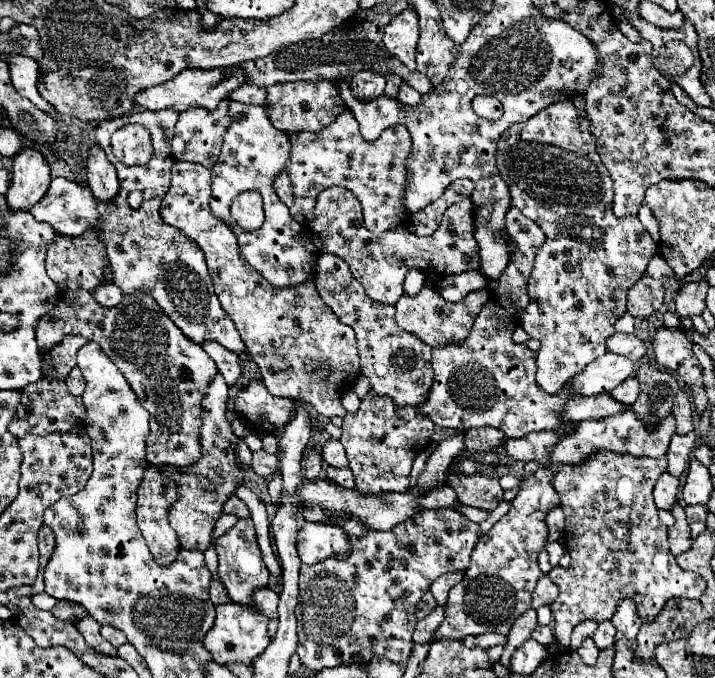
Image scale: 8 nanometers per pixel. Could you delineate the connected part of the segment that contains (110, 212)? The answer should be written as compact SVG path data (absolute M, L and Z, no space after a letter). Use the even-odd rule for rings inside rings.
M164 108L156 112L144 110L144 112L134 112L128 116L104 120L96 128L96 138L98 144L104 148L106 154L110 154L112 164L116 166L120 190L116 198L110 202L96 202L92 200L92 190L78 186L72 180L66 178L54 178L46 196L30 208L30 214L38 222L48 222L58 234L66 236L78 236L88 228L94 228L96 222L102 224L100 236L108 248L108 258L112 272L116 276L114 284L122 288L122 292L148 292L154 296L154 300L162 306L162 310L172 318L172 322L182 330L182 334L192 340L194 344L202 344L208 340L214 340L228 348L230 352L244 354L246 346L238 334L238 330L232 324L232 318L222 310L218 296L214 292L210 274L206 270L206 260L204 252L198 248L194 240L184 236L180 230L174 226L164 224L160 218L160 202L164 194L170 188L170 178L172 178L172 152L170 152L170 140L174 136L174 126L178 122L178 114L174 108ZM122 124L142 124L152 134L152 145L154 156L150 158L148 164L144 166L124 166L120 160L110 150L110 136L120 128ZM132 190L140 190L144 194L144 202L138 210L132 210L126 202L126 196Z

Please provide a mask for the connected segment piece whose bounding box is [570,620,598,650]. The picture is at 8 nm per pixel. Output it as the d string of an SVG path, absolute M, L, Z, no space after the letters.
M590 620L580 622L580 624L574 628L574 632L572 632L572 644L570 644L570 648L572 648L572 650L578 650L580 644L582 644L588 636L592 636L592 632L596 632L596 628L598 628L596 622L590 622Z

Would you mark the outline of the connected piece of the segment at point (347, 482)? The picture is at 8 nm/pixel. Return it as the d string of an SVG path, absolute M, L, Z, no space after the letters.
M326 468L326 474L328 474L328 478L336 480L340 486L354 488L354 476L352 476L350 468L342 468L340 472L336 472L336 468Z

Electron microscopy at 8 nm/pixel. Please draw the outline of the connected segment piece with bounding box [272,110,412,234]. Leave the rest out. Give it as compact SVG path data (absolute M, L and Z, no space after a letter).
M346 110L340 114L340 118L336 118L330 126L322 128L320 132L300 132L300 134L288 134L288 136L290 136L290 144L292 144L290 158L288 158L286 166L276 174L276 180L272 182L272 186L278 194L278 198L288 206L290 216L296 222L310 222L314 216L316 196L324 188L338 184L338 186L344 186L352 191L362 203L364 226L371 232L380 234L403 223L404 160L408 160L412 148L410 134L404 126L398 124L386 129L380 136L380 140L376 140L376 144L364 144L360 140L356 118L352 116L350 110Z

